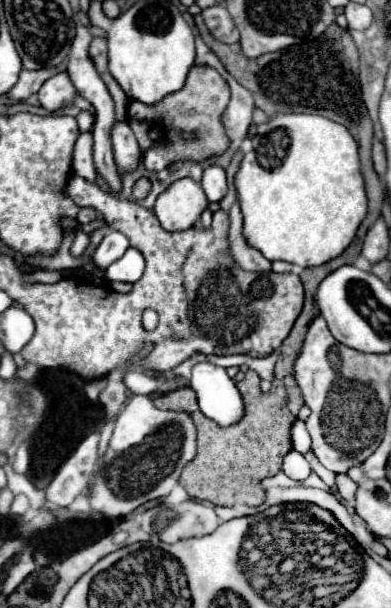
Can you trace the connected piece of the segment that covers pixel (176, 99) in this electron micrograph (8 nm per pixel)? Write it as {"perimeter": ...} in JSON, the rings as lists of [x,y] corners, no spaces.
{"perimeter":[[[193,65],[189,71],[187,83],[181,91],[171,93],[161,101],[161,105],[141,105],[139,101],[129,103],[129,119],[163,119],[163,125],[169,125],[169,143],[165,147],[153,147],[143,153],[143,165],[149,171],[161,171],[169,163],[179,159],[193,159],[201,161],[211,155],[219,155],[227,149],[229,139],[225,137],[225,129],[221,125],[221,113],[229,103],[229,85],[227,81],[209,67]]]}

